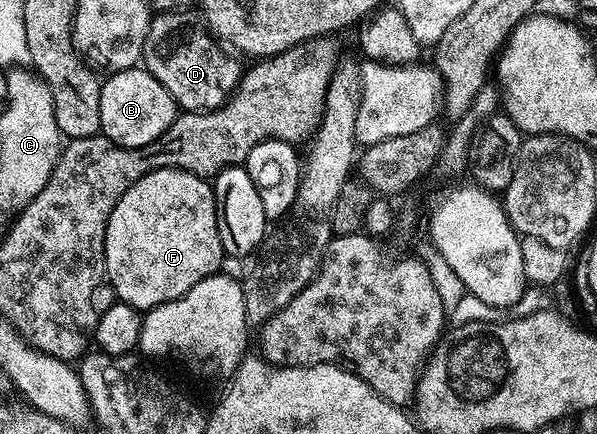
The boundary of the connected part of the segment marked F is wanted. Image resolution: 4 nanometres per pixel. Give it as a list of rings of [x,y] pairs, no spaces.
[[[164,168],[148,172],[112,208],[106,229],[106,278],[114,290],[117,301],[127,302],[140,312],[184,296],[200,280],[217,274],[221,268],[224,251],[216,220],[216,200],[213,185],[199,174]]]

